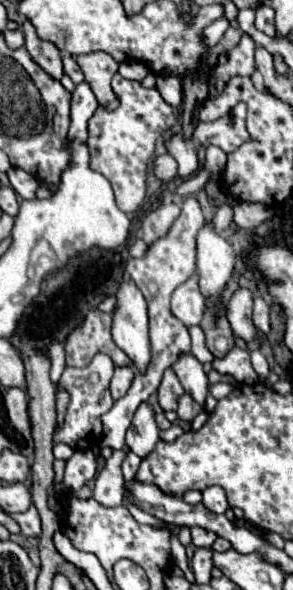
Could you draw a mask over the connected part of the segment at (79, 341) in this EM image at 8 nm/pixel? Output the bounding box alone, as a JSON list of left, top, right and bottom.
[66,308,132,368]

